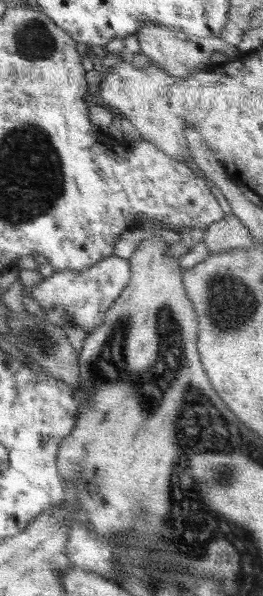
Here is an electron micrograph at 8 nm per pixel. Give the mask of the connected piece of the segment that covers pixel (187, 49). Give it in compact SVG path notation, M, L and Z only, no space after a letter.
M150 21L146 23L142 29L138 29L137 38L141 47L141 52L152 61L152 66L158 66L158 69L164 69L170 77L188 77L196 71L202 71L208 67L213 66L210 62L210 56L215 51L223 53L228 60L237 59L241 52L236 45L230 45L226 41L222 41L221 37L196 37L190 36L182 31L170 29Z

